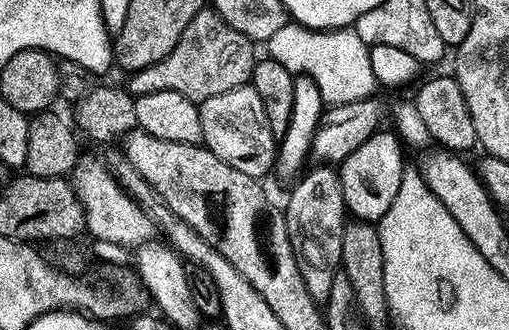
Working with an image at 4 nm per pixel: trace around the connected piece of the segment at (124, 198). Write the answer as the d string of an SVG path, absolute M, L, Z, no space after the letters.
M77 157L70 181L84 209L87 233L98 241L109 241L127 248L139 248L157 237L158 227L151 213L137 202L119 182L107 165L96 158Z

